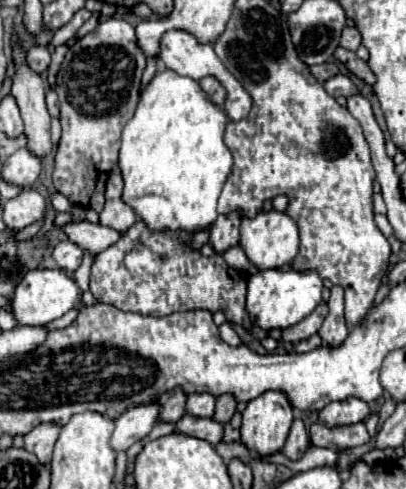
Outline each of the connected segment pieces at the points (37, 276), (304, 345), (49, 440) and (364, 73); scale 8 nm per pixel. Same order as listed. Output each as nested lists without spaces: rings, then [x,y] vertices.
[[[35,269],[29,271],[15,287],[11,299],[11,313],[17,325],[47,325],[49,321],[65,315],[71,307],[75,307],[79,299],[77,283],[63,269]]]
[[[313,335],[313,337],[305,339],[305,341],[299,341],[299,343],[295,345],[295,351],[297,351],[297,353],[307,353],[307,351],[313,351],[313,349],[317,349],[317,347],[321,347],[321,345],[323,345],[321,337],[319,337],[319,335]]]
[[[37,425],[37,429],[33,429],[31,433],[25,435],[25,449],[35,453],[37,459],[43,465],[47,465],[47,463],[51,463],[51,455],[53,455],[57,437],[59,437],[57,425]]]
[[[337,47],[335,49],[335,57],[355,75],[355,77],[359,77],[359,79],[363,79],[365,83],[369,83],[369,85],[373,85],[375,83],[375,75],[373,75],[373,71],[369,69],[369,65],[363,61],[363,59],[359,59],[357,55],[355,55],[355,51],[349,51],[349,49],[343,49],[343,47]]]

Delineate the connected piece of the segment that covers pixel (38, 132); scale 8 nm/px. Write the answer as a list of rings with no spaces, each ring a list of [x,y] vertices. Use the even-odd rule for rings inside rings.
[[[19,47],[13,49],[15,57],[15,75],[13,75],[13,91],[11,95],[15,97],[21,117],[25,123],[25,139],[27,139],[27,149],[43,159],[51,153],[51,115],[47,113],[45,107],[45,81],[41,79],[39,73],[33,73],[27,63],[25,63],[25,51]]]

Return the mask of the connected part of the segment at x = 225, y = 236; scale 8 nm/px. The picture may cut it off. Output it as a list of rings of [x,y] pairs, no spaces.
[[[239,213],[217,217],[213,229],[209,229],[209,245],[213,247],[215,253],[221,255],[239,243],[239,223],[241,223]]]

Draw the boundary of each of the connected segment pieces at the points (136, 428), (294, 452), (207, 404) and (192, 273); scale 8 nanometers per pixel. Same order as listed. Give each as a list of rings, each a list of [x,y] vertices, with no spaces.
[[[137,405],[127,409],[121,417],[115,419],[115,431],[111,435],[111,449],[113,451],[127,451],[135,441],[149,435],[149,431],[155,427],[155,421],[159,417],[159,405]]]
[[[293,419],[287,443],[281,453],[289,459],[301,459],[303,453],[307,451],[307,447],[309,447],[309,433],[305,429],[305,423],[301,419]]]
[[[209,393],[187,395],[185,413],[193,417],[213,417],[213,409],[215,409],[215,397],[211,397]]]
[[[137,221],[117,245],[111,245],[93,255],[91,277],[89,277],[89,291],[99,303],[109,303],[121,311],[133,311],[151,317],[165,317],[177,311],[195,311],[195,309],[209,309],[211,313],[223,311],[229,323],[243,325],[247,321],[245,313],[245,285],[247,281],[243,275],[233,271],[223,257],[211,255],[203,257],[199,251],[189,247],[189,239],[185,233],[149,233],[141,221]]]

